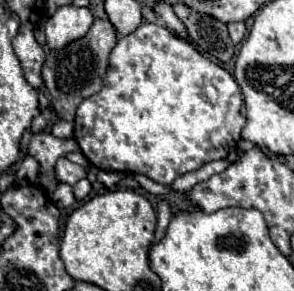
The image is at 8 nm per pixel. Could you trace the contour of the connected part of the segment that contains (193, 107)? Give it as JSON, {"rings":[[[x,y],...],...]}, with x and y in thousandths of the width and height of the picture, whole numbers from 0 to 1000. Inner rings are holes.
{"rings":[[[486,76],[384,165],[344,316],[289,337],[262,371],[248,467],[296,550],[337,584],[459,591],[582,639],[602,605],[656,591],[704,557],[772,543],[779,515],[820,481],[820,447],[833,433],[820,371],[820,302],[772,241],[677,186],[636,137],[595,131],[561,89]]]}

